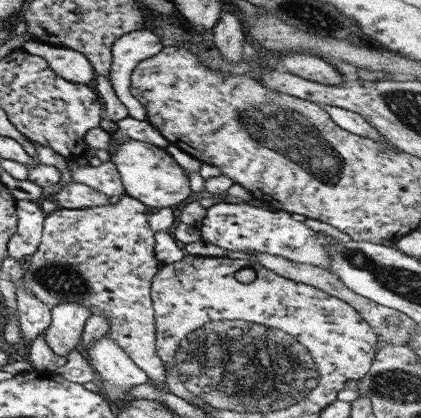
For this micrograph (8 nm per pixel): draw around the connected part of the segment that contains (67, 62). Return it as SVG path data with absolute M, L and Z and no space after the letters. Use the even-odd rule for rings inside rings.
M30 40L23 43L22 48L29 54L40 54L57 75L71 82L87 84L95 79L95 69L82 52L56 45L52 41L41 44Z

